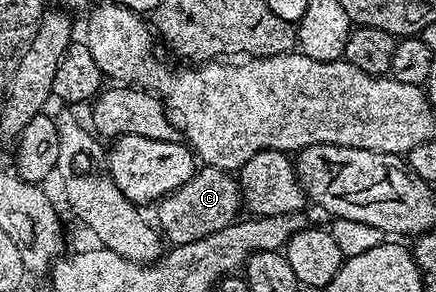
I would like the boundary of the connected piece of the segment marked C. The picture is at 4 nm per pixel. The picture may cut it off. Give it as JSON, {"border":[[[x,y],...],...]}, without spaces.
{"border":[[[202,165],[195,170],[194,176],[187,183],[180,185],[180,189],[158,200],[156,223],[161,234],[171,244],[191,243],[235,222],[239,218],[238,207],[240,211],[242,206],[242,192],[238,190],[237,178],[231,172]]]}

